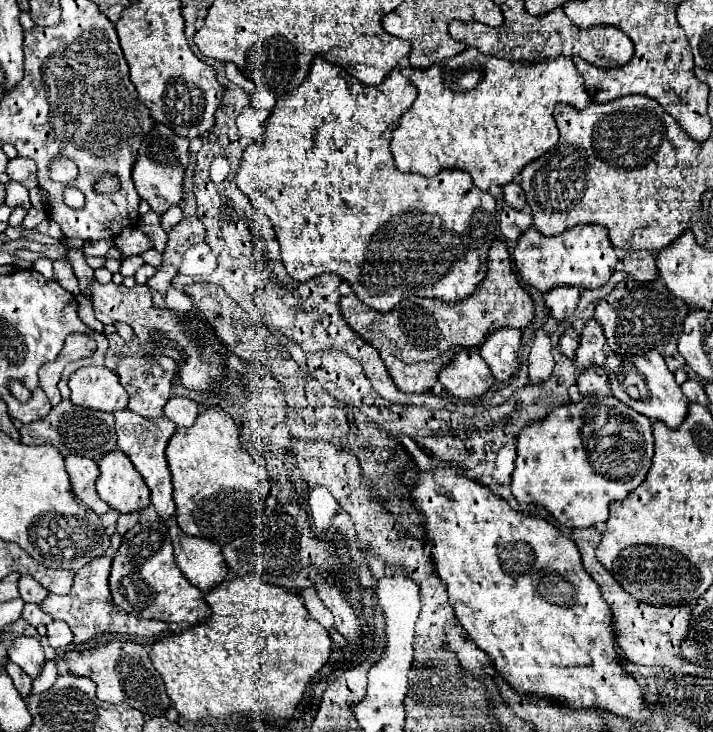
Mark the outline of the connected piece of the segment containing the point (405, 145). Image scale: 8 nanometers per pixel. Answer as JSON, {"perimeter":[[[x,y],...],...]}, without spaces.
{"perimeter":[[[466,48],[464,52],[452,56],[446,66],[434,64],[424,70],[402,66],[402,74],[418,88],[418,98],[392,134],[390,150],[398,170],[436,176],[444,168],[458,168],[466,170],[480,190],[506,186],[526,164],[556,146],[558,128],[552,112],[558,102],[566,102],[574,108],[586,108],[592,102],[590,96],[586,96],[584,80],[576,64],[568,56],[526,64],[484,56],[476,48]]]}

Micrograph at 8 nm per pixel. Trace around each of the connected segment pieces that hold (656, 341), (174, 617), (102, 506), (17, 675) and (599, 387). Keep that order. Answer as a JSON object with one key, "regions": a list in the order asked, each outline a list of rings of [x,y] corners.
{"regions":[[[[620,280],[608,296],[604,296],[594,312],[594,318],[602,324],[606,334],[608,350],[616,354],[644,354],[648,350],[658,350],[666,360],[670,372],[676,372],[684,366],[684,358],[676,352],[676,340],[682,332],[684,316],[688,314],[688,304],[676,298],[660,280],[654,282],[636,282]]],[[[138,522],[122,536],[110,570],[112,602],[138,618],[152,618],[170,624],[200,624],[210,616],[204,594],[188,584],[174,560],[168,526],[164,522]]],[[[66,456],[66,472],[70,476],[74,496],[80,502],[84,502],[98,516],[102,516],[110,510],[110,506],[104,500],[100,500],[96,486],[94,486],[94,482],[98,478],[98,466],[94,460],[82,458],[82,456]]],[[[8,662],[6,664],[6,672],[12,676],[12,680],[14,680],[14,686],[18,688],[18,692],[20,692],[20,696],[28,696],[28,692],[30,692],[30,688],[32,688],[32,678],[24,672],[24,670],[20,670],[18,668],[18,664],[12,664],[12,662]]],[[[588,368],[588,372],[580,372],[578,376],[578,388],[582,396],[590,396],[590,394],[598,394],[598,396],[608,396],[612,394],[608,388],[608,378],[604,368]]]]}

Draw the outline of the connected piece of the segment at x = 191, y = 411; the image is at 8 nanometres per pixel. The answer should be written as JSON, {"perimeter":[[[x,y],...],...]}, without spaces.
{"perimeter":[[[172,396],[168,400],[168,404],[164,406],[164,414],[178,426],[192,426],[196,420],[196,414],[198,414],[198,406],[190,398]]]}

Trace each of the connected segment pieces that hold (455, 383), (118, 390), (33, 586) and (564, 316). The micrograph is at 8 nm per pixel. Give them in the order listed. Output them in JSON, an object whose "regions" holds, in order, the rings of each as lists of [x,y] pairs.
{"regions":[[[[462,348],[456,352],[456,356],[440,370],[438,380],[460,400],[480,398],[480,394],[488,392],[496,382],[478,348]]],[[[88,366],[76,370],[70,380],[70,400],[76,406],[114,412],[128,404],[128,394],[120,386],[118,376],[106,366]]],[[[22,576],[18,582],[18,588],[20,588],[20,596],[24,602],[40,604],[48,596],[48,590],[40,588],[40,584],[36,584],[36,580],[32,580],[32,576]]],[[[552,288],[552,292],[546,292],[546,306],[556,320],[568,320],[574,314],[578,300],[578,288]]]]}

